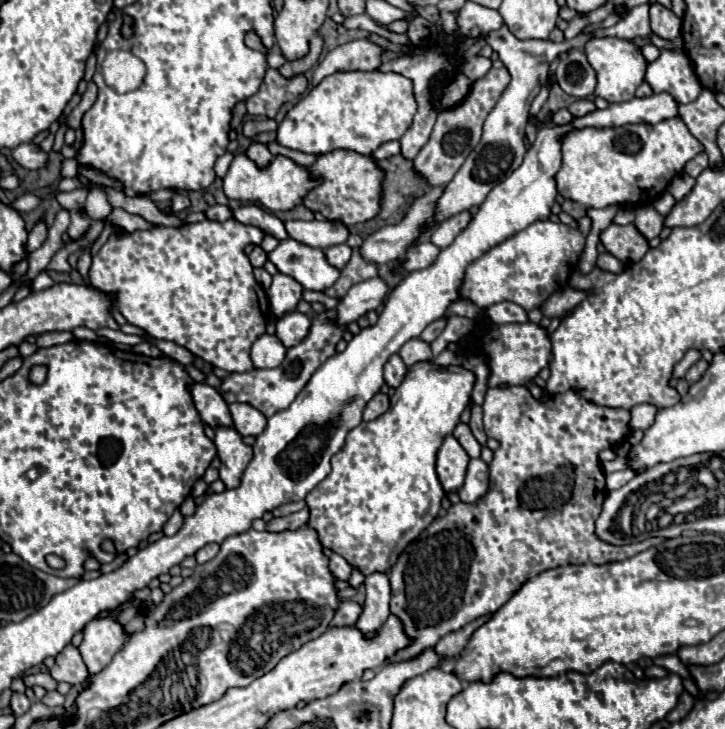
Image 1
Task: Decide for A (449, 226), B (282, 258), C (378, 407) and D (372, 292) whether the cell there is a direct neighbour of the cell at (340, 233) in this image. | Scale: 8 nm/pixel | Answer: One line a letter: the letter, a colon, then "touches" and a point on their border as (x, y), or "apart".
A: apart
B: touches (306, 243)
C: apart
D: apart

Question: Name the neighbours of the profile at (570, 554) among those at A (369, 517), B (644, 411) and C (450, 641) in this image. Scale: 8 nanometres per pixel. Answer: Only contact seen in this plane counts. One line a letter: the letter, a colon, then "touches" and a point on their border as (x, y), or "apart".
A: touches (409, 543)
B: touches (630, 420)
C: touches (463, 626)

